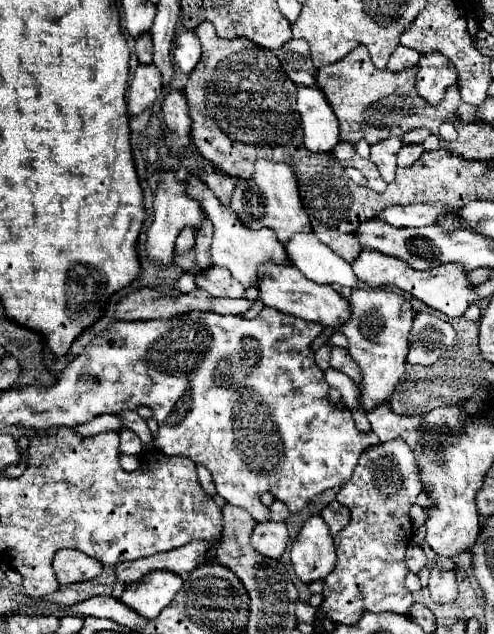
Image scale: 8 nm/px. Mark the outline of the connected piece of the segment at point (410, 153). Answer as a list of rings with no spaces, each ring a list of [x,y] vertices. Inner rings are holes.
[[[403,145],[397,153],[397,167],[411,167],[423,151],[423,145]]]

